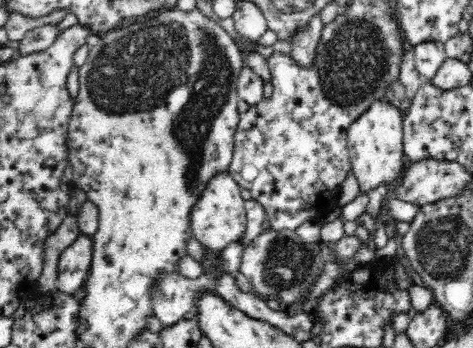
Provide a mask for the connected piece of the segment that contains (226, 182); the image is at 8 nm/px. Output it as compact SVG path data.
M229 173L217 174L217 176L208 182L208 188L200 197L195 209L191 214L192 236L200 242L204 250L211 254L221 254L224 249L234 244L242 242L246 238L246 208L244 208L244 198L240 195L241 187Z

